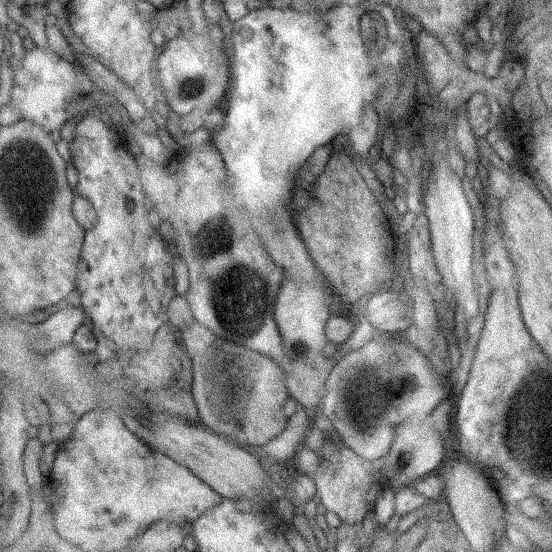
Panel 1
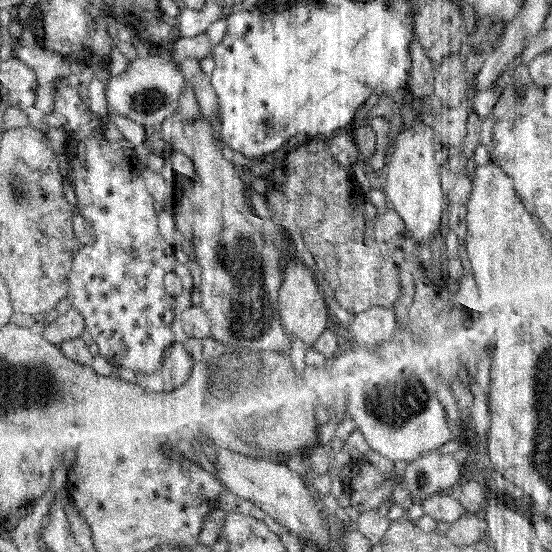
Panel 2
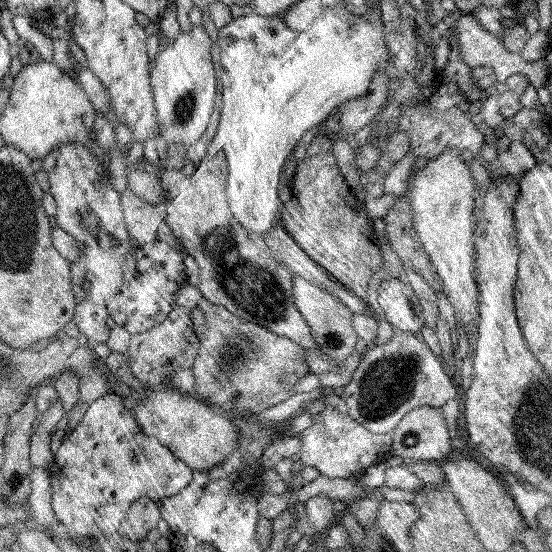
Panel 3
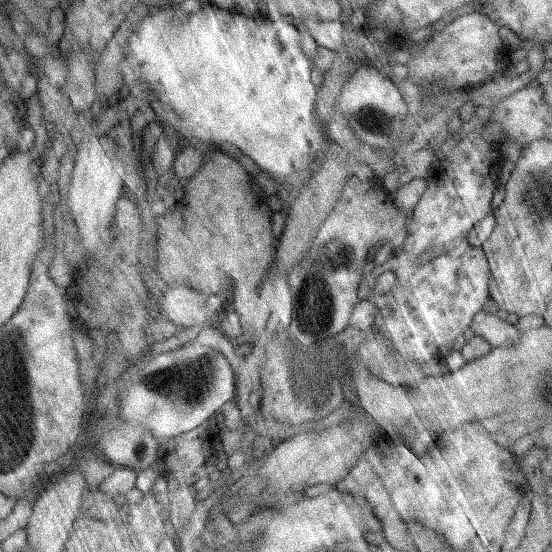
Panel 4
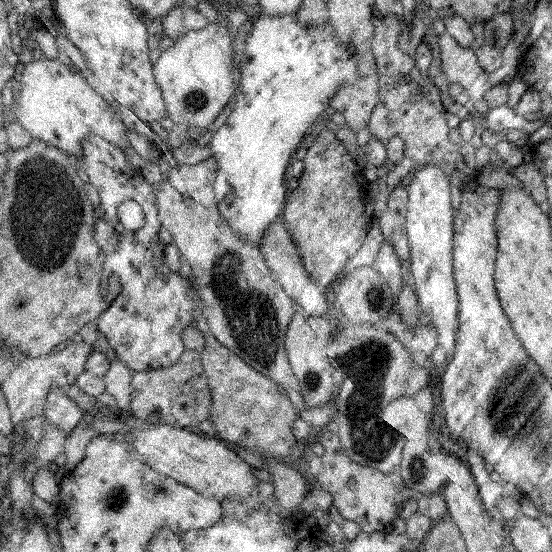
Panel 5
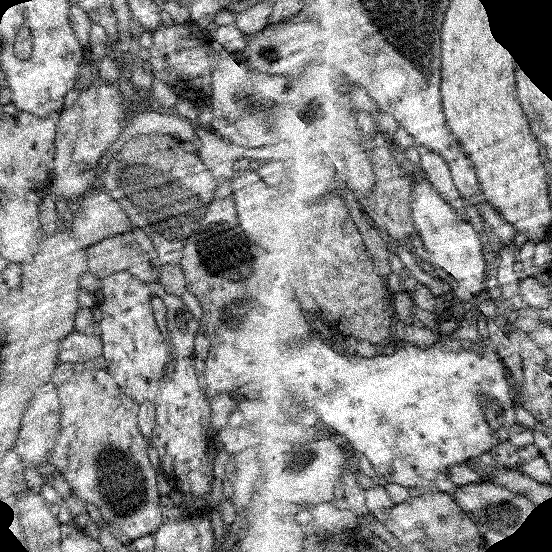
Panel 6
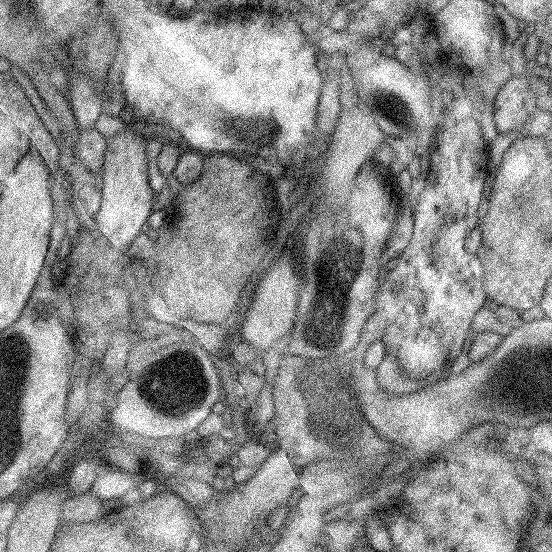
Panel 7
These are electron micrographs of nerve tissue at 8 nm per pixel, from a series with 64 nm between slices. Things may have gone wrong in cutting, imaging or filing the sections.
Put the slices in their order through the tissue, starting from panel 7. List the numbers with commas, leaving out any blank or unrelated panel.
7, 2, 4, 6, 1, 3, 5

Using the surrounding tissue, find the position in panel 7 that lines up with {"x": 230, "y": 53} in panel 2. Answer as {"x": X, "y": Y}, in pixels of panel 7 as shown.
{"x": 300, "y": 52}

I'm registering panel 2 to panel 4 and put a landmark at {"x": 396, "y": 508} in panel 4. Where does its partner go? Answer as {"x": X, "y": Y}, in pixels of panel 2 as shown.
{"x": 180, "y": 523}

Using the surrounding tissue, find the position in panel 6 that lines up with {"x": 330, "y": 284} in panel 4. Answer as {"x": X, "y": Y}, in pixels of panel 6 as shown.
{"x": 224, "y": 284}

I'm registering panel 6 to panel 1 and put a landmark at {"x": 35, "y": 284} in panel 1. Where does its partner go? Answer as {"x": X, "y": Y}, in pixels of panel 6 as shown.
{"x": 80, "y": 397}

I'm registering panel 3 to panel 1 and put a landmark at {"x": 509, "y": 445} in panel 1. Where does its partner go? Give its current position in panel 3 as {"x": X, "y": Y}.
{"x": 520, "y": 454}

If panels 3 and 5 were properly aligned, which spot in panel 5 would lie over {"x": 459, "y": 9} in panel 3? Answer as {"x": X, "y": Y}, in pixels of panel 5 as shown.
{"x": 439, "y": 24}

